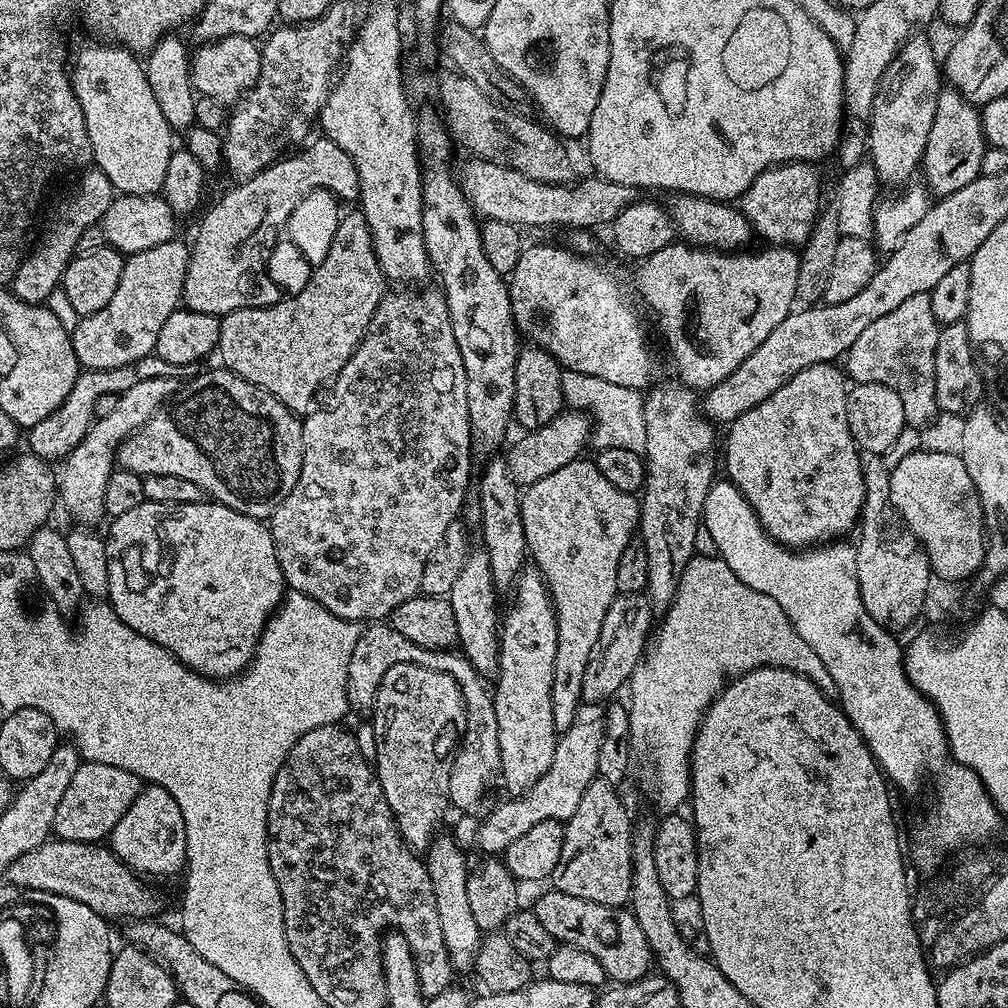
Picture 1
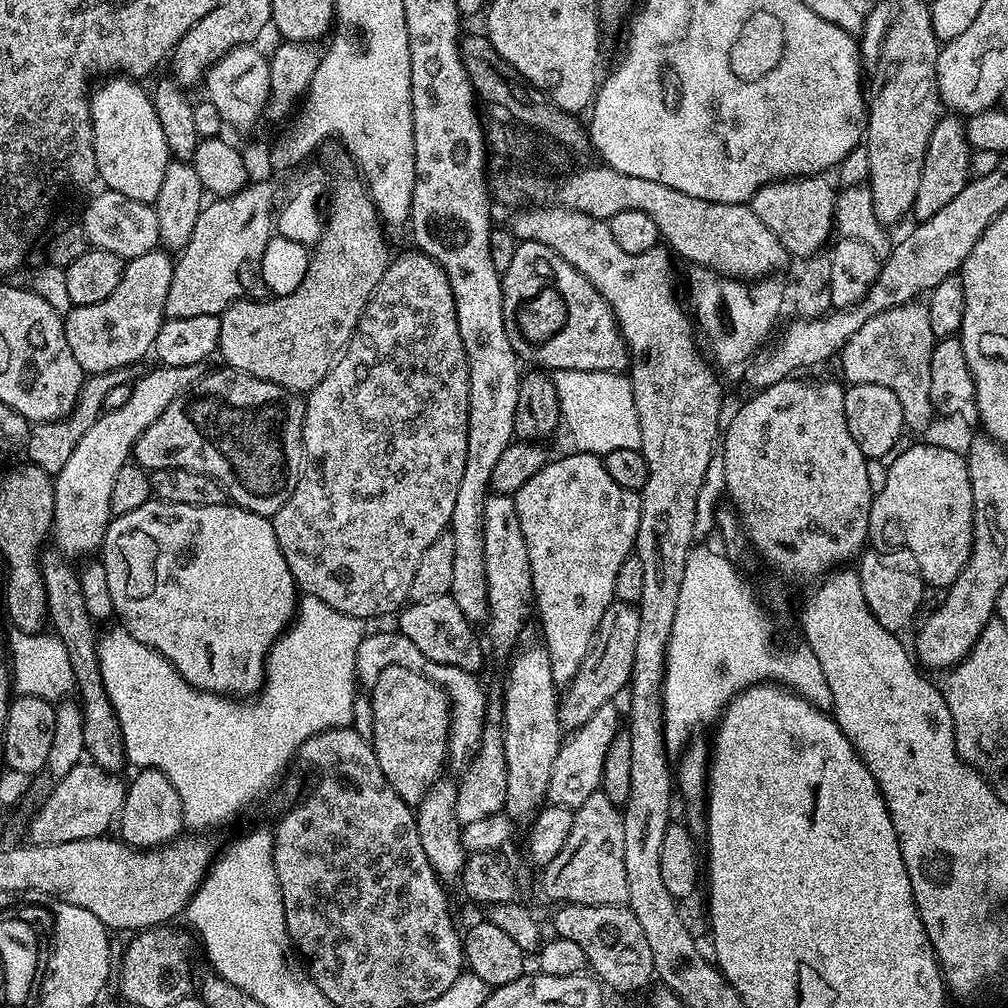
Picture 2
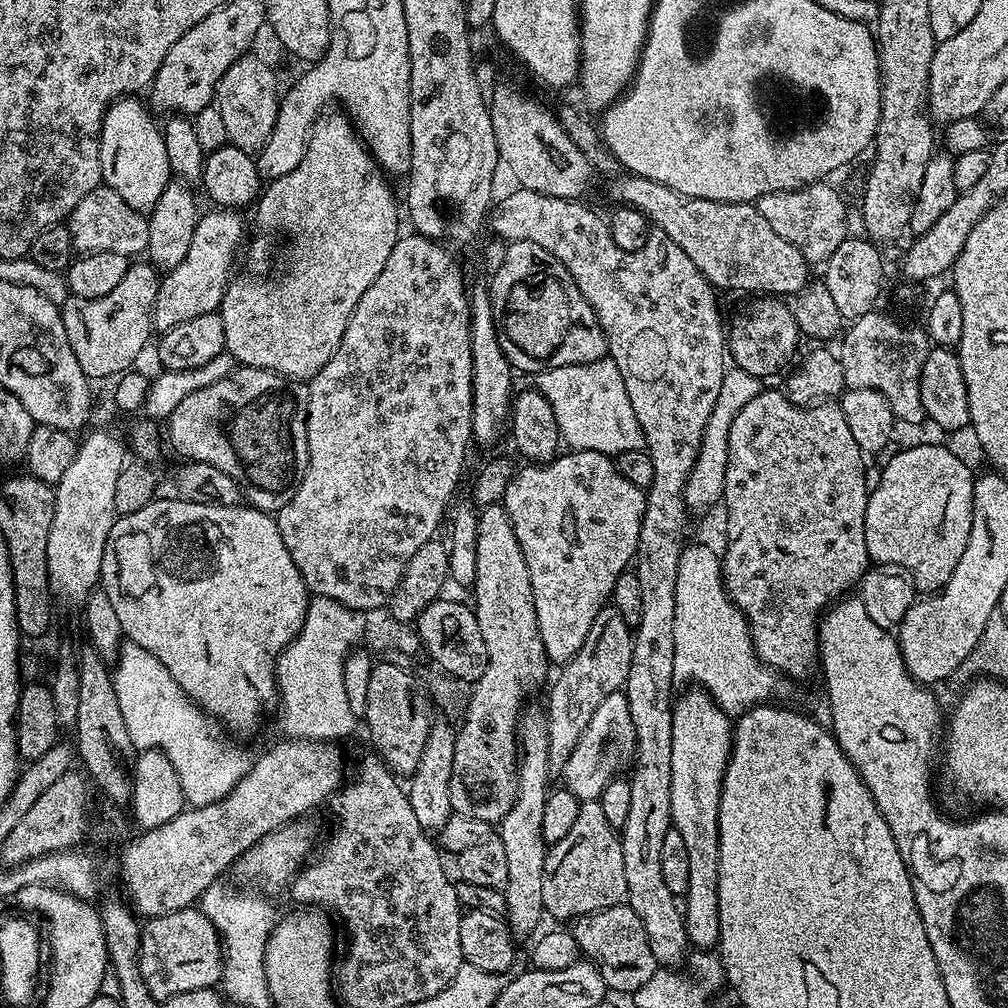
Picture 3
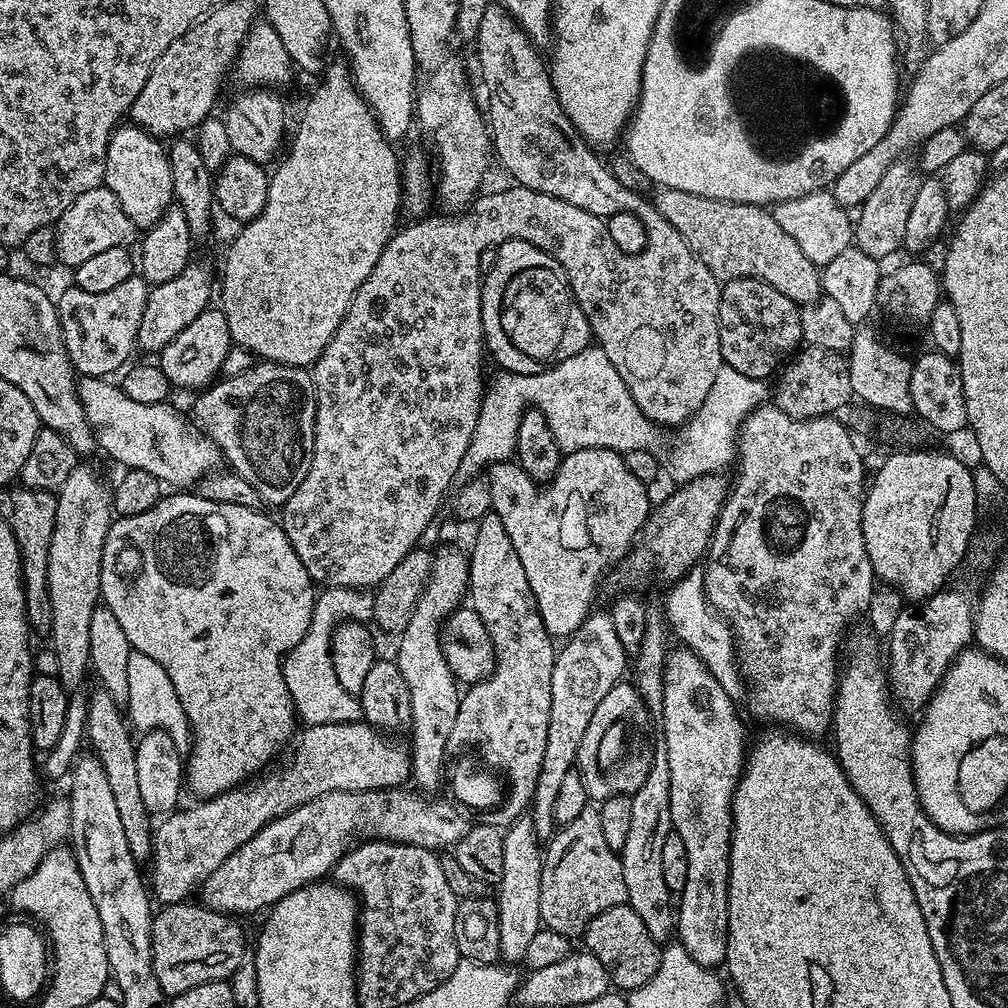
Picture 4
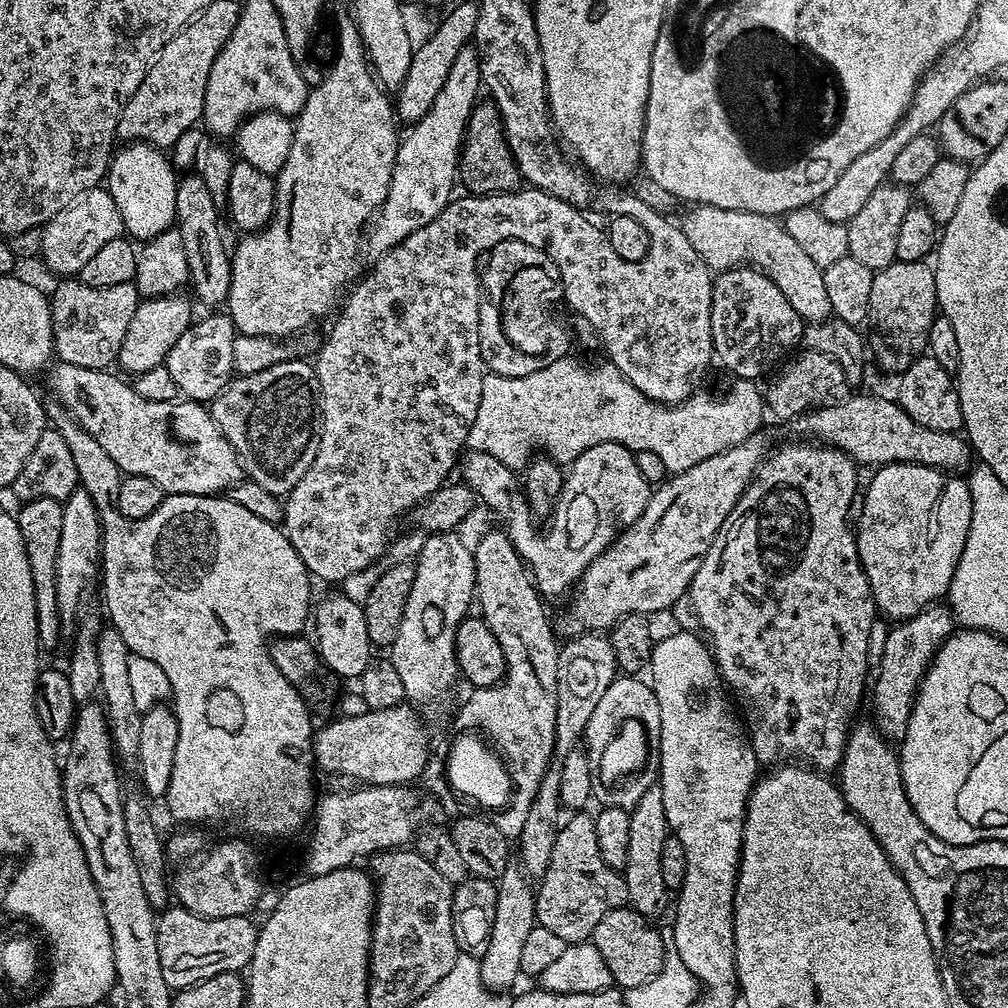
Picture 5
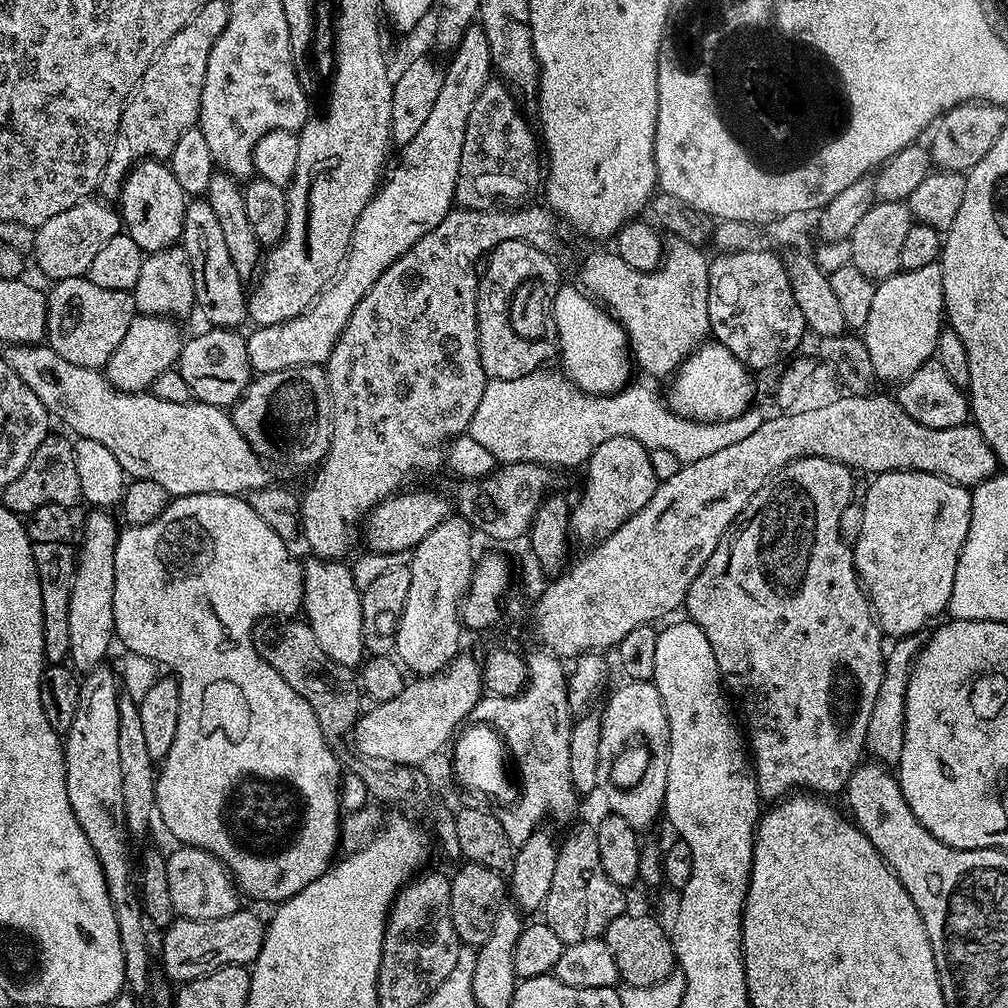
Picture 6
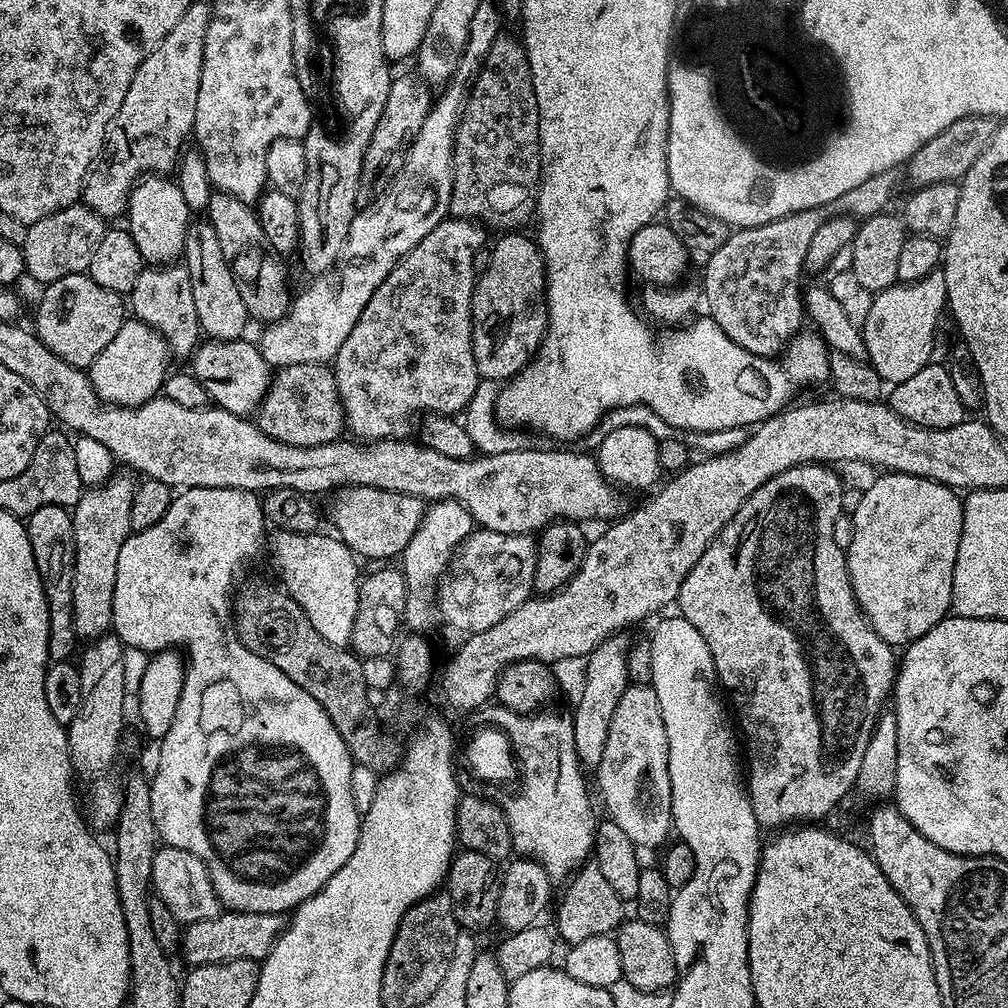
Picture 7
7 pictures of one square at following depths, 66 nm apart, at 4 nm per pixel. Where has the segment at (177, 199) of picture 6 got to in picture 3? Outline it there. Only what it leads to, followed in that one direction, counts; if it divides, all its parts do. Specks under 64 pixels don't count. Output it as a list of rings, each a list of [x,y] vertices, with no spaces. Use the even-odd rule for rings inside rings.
[[[139,99],[114,100],[106,110],[100,135],[102,184],[105,188],[113,188],[126,206],[147,214],[155,208],[158,198],[162,198],[162,190],[166,190],[173,175],[170,162],[166,162],[166,142],[161,125],[155,124],[153,113],[136,100]]]

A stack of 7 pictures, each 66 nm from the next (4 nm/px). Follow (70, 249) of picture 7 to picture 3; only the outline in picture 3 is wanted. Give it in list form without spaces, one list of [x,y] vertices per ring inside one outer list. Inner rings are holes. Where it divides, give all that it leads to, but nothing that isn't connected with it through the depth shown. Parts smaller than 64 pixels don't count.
[[[96,188],[72,211],[66,221],[72,235],[72,246],[77,253],[113,252],[129,258],[147,253],[150,242],[148,218],[145,213],[134,210],[122,202],[122,197],[113,188]]]

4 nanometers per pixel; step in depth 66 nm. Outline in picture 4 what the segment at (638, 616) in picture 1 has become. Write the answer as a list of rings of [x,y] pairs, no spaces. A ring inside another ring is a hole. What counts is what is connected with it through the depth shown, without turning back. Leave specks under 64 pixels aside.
[[[593,611],[565,644],[568,645],[556,653],[554,678],[550,678],[550,726],[546,730],[546,754],[542,754],[536,792],[530,805],[532,825],[541,838],[551,837],[557,827],[554,802],[566,774],[576,768],[578,746],[582,746],[590,717],[594,710],[598,710],[598,702],[602,702],[613,686],[625,679],[624,667],[630,664],[628,651],[622,646],[607,611]]]

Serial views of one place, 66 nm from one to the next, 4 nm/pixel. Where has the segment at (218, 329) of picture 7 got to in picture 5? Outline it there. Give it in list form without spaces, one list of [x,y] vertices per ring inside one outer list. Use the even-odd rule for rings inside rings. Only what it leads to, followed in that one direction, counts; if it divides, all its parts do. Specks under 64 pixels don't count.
[[[184,174],[179,177],[176,186],[175,227],[182,234],[182,246],[186,246],[190,288],[196,291],[195,299],[200,299],[204,304],[223,305],[230,294],[232,257],[229,245],[224,245],[224,236],[220,233],[220,214],[221,209],[210,198],[206,183],[200,175]]]

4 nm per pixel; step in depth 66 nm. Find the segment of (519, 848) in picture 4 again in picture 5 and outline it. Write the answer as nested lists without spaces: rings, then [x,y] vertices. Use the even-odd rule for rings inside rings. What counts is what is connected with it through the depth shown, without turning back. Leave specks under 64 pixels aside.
[[[510,866],[495,881],[498,894],[498,910],[494,910],[494,930],[490,934],[490,946],[486,954],[479,957],[484,985],[492,991],[503,993],[516,979],[521,979],[522,949],[530,930],[538,927],[536,922],[536,894],[534,884],[523,868]]]

